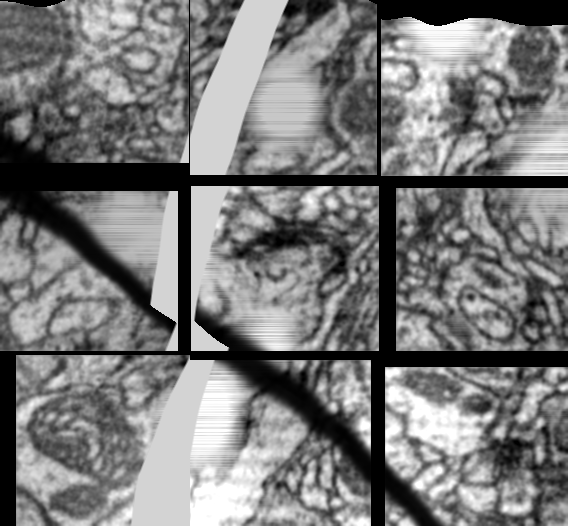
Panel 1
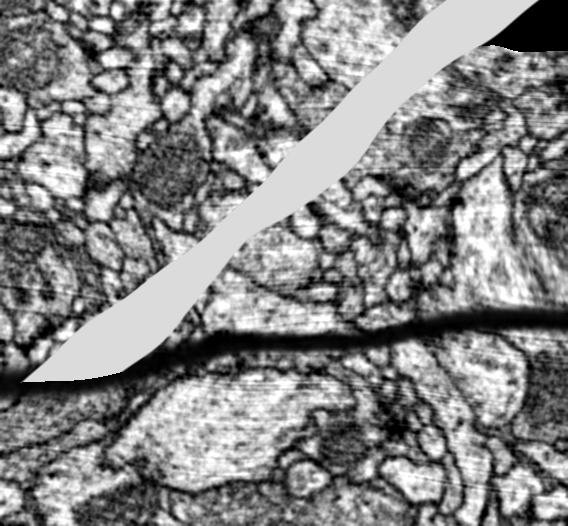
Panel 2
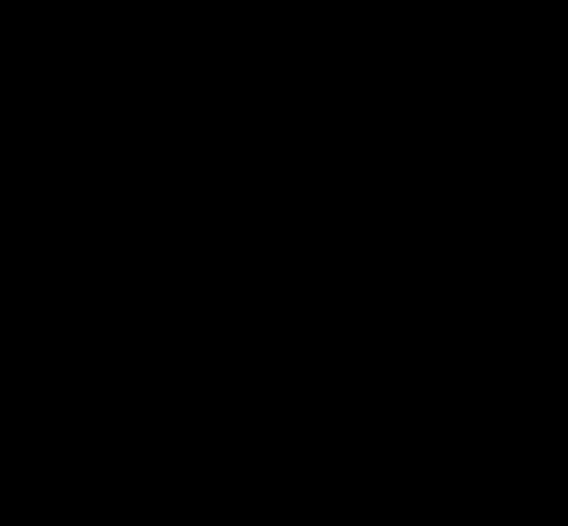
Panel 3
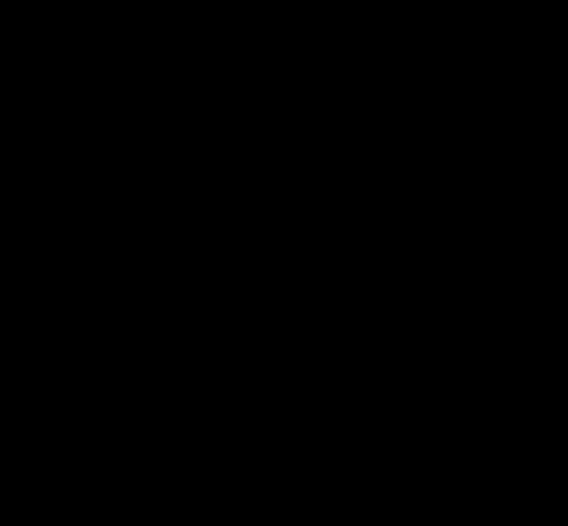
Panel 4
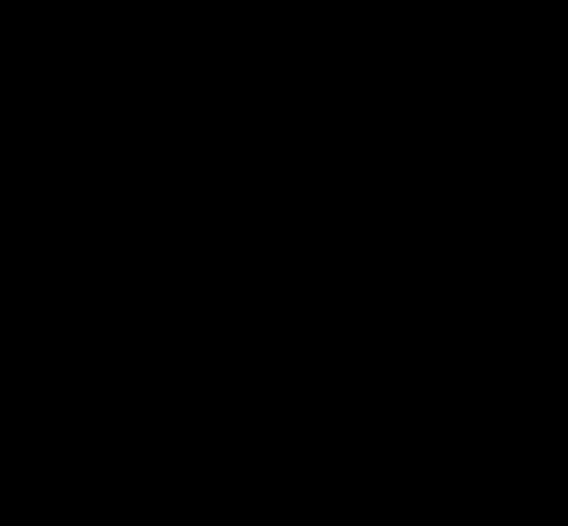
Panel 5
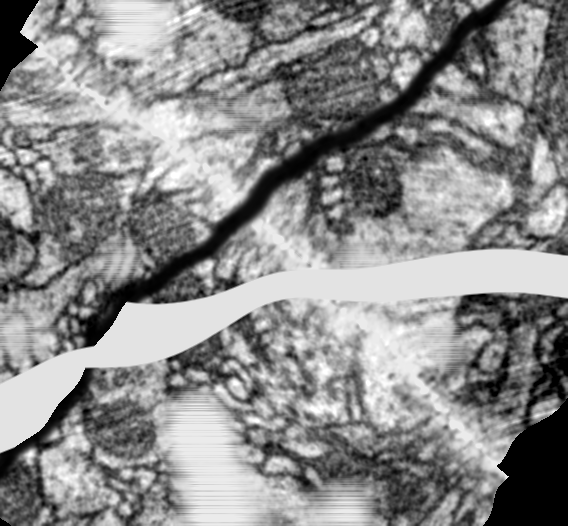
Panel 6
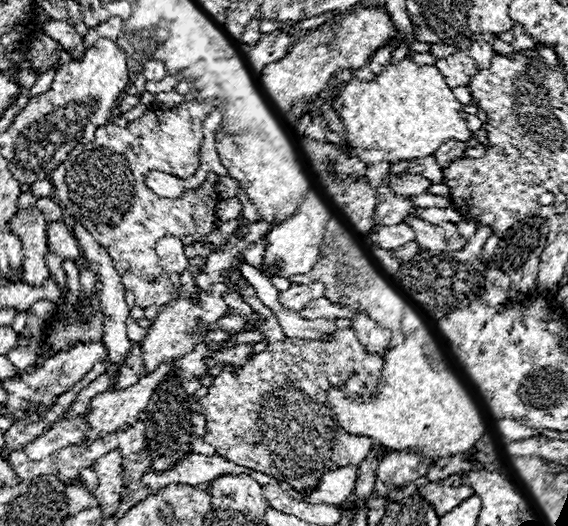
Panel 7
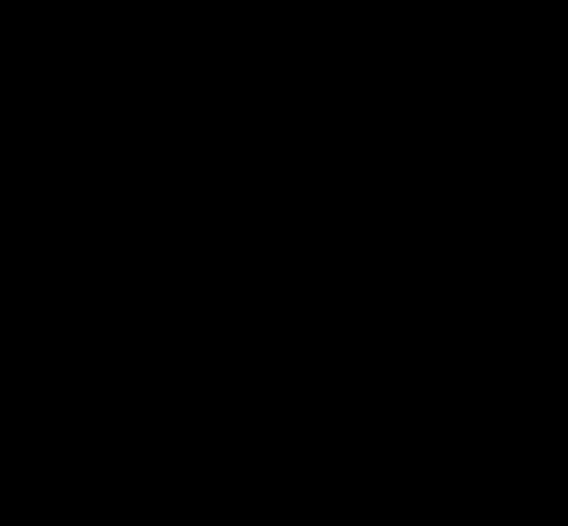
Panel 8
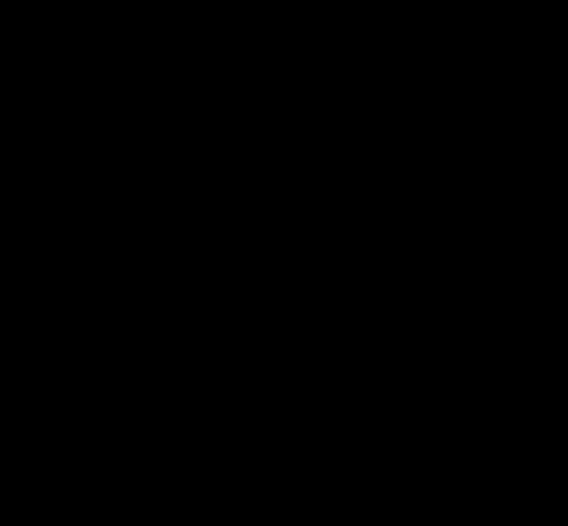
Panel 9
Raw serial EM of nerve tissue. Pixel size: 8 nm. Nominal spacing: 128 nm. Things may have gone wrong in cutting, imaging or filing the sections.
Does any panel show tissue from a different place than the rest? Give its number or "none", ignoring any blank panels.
1

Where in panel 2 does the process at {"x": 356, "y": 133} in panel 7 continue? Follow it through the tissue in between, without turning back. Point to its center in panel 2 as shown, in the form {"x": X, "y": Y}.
{"x": 363, "y": 47}

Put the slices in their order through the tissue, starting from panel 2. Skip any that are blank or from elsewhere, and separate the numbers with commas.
2, 6, 7

